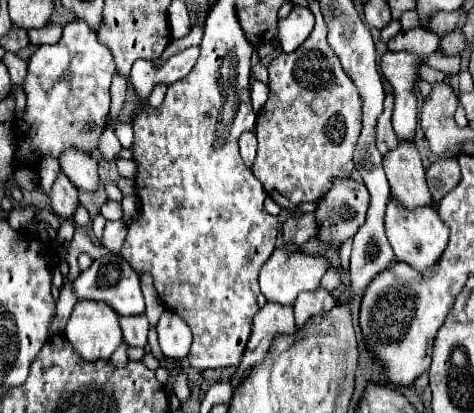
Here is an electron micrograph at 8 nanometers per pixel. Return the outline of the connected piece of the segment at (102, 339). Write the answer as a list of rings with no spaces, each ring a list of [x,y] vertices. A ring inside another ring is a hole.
[[[76,302],[64,334],[76,354],[88,362],[108,360],[122,344],[118,314],[102,302]]]

